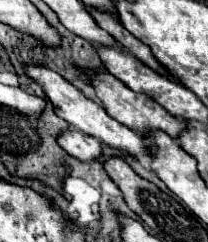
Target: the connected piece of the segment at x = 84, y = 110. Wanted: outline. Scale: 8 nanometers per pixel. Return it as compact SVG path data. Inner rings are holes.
M24 65L24 73L44 89L46 97L48 97L48 99L52 101L52 105L54 105L54 113L56 113L58 117L62 117L68 125L72 125L74 129L78 129L78 131L82 131L82 133L88 133L88 135L94 135L96 139L108 143L108 145L114 147L114 149L120 149L120 151L132 155L132 157L136 157L136 155L140 155L140 153L148 155L146 143L144 143L144 139L142 139L136 131L128 129L126 125L118 123L116 119L112 119L112 117L106 113L106 109L104 109L102 105L98 105L96 101L88 99L82 91L78 91L72 83L68 83L68 81L66 81L64 77L60 77L56 71L46 69L46 67L42 67L42 65Z

